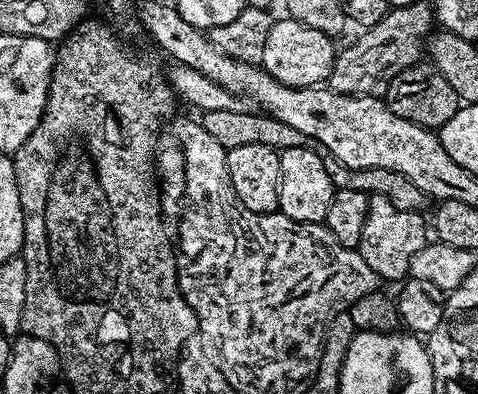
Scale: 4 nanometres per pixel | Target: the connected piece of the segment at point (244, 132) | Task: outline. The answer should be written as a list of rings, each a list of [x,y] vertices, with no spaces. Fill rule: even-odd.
[[[209,111],[202,114],[201,124],[203,129],[209,131],[209,135],[213,135],[213,139],[217,139],[217,143],[221,143],[221,147],[225,150],[253,143],[268,145],[276,151],[301,147],[305,151],[313,151],[313,155],[317,155],[317,159],[321,159],[321,167],[325,167],[331,184],[336,189],[352,189],[368,195],[372,193],[385,195],[385,199],[389,199],[389,203],[393,203],[393,207],[401,207],[401,211],[419,211],[424,208],[423,204],[428,204],[429,198],[417,187],[413,187],[413,183],[409,183],[409,179],[405,179],[405,175],[388,169],[350,169],[345,167],[339,164],[338,159],[328,149],[321,147],[321,143],[317,143],[317,139],[309,139],[309,135],[301,135],[301,131],[293,131],[293,127],[268,117],[266,113]]]

